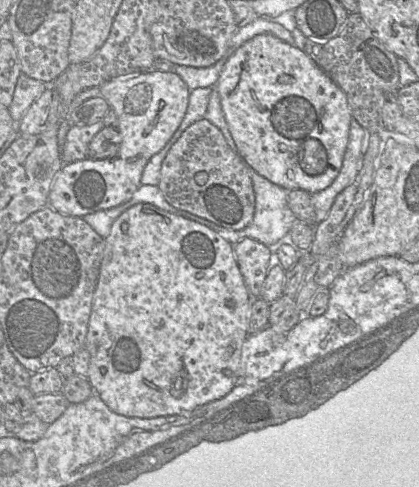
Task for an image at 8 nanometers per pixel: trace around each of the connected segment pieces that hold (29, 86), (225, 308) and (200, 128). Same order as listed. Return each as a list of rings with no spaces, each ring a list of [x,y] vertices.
[[[24,73],[18,77],[13,99],[8,107],[14,122],[18,123],[28,108],[45,92],[47,84]]]
[[[138,203],[130,207],[114,221],[109,235],[104,240],[104,253],[85,341],[85,349],[90,355],[87,379],[94,393],[114,413],[139,418],[179,415],[225,396],[239,382],[242,375],[241,351],[248,337],[252,300],[239,270],[233,244],[206,226],[169,213],[152,204]]]
[[[205,117],[191,124],[172,145],[161,166],[158,188],[173,207],[187,211],[231,230],[242,230],[252,221],[255,212],[255,194],[248,173],[249,166],[226,142],[222,132]]]

